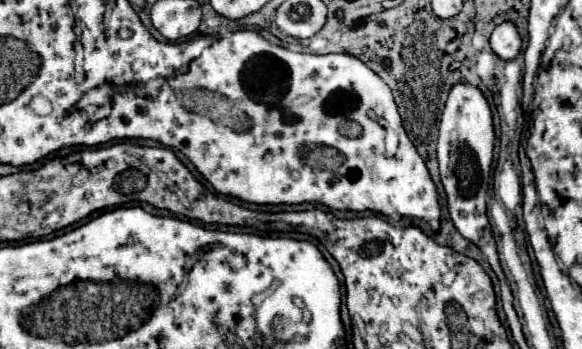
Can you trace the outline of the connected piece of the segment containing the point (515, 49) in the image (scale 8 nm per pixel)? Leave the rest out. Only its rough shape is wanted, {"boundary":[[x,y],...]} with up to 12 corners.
{"boundary":[[512,22],[490,36],[490,48],[502,60],[514,60],[522,48]]}

